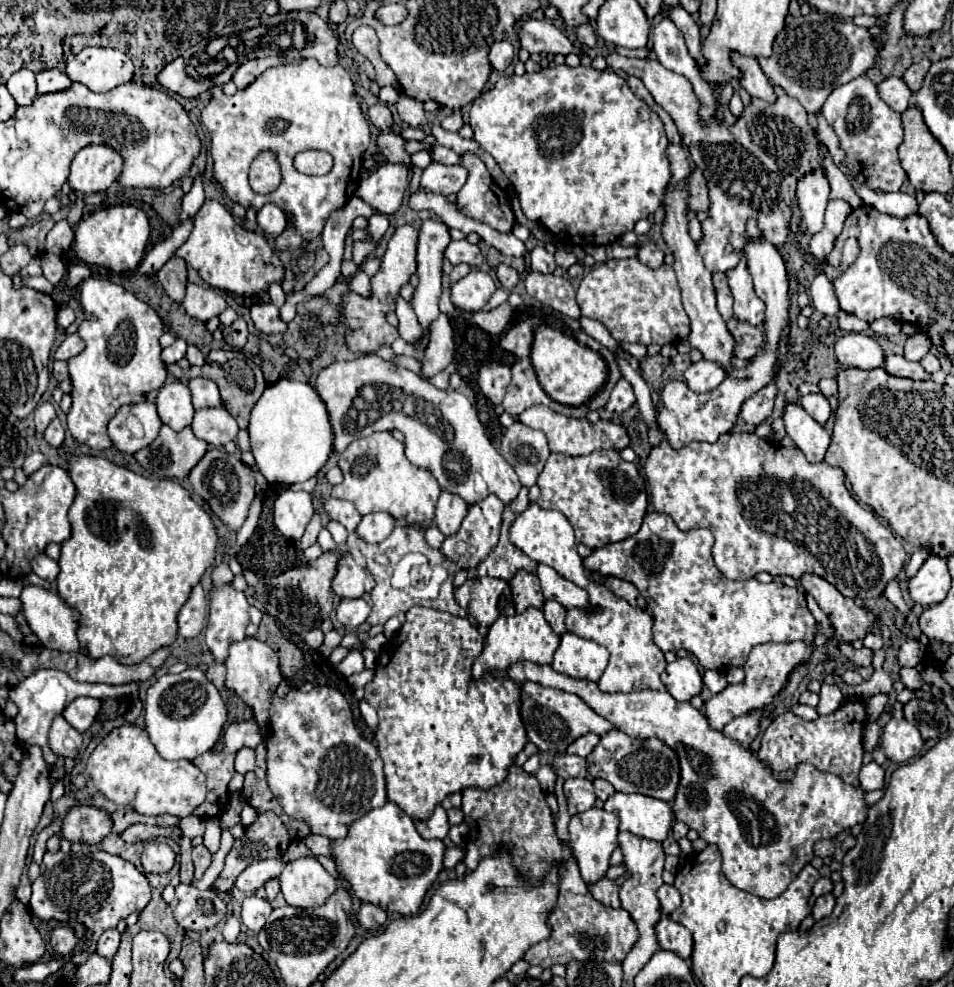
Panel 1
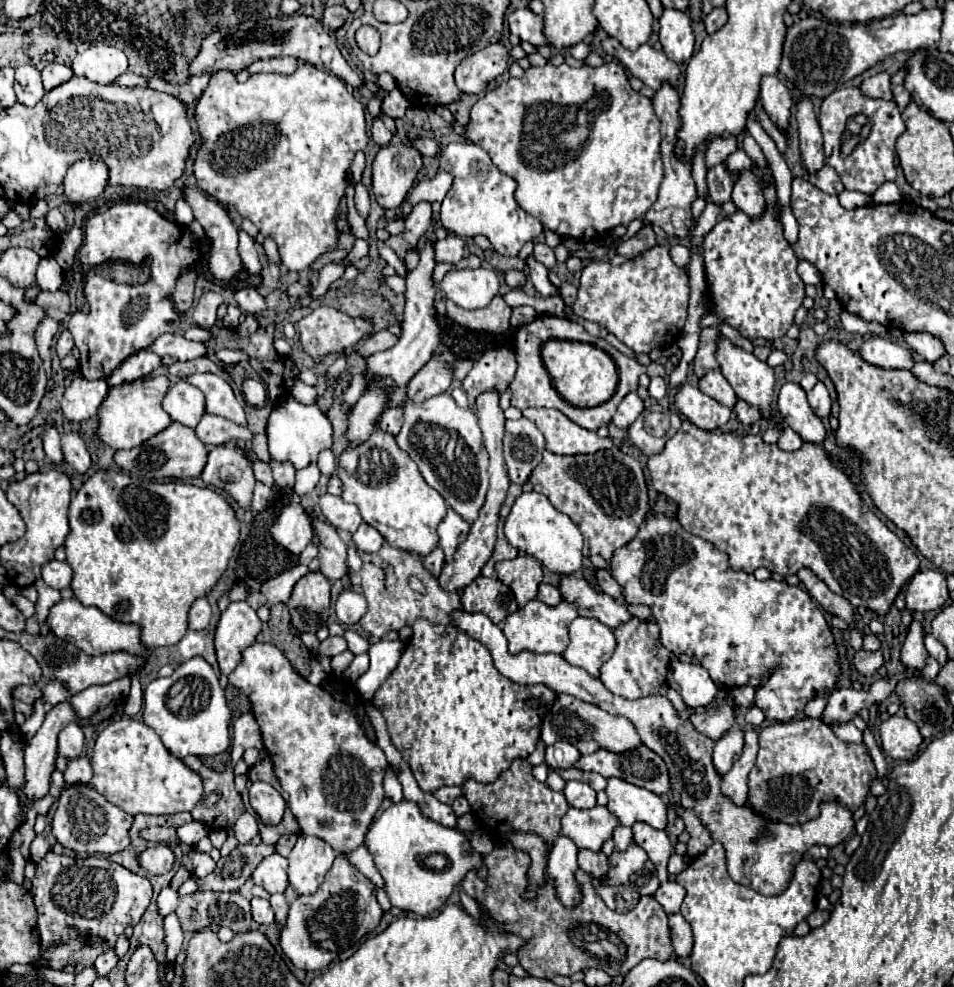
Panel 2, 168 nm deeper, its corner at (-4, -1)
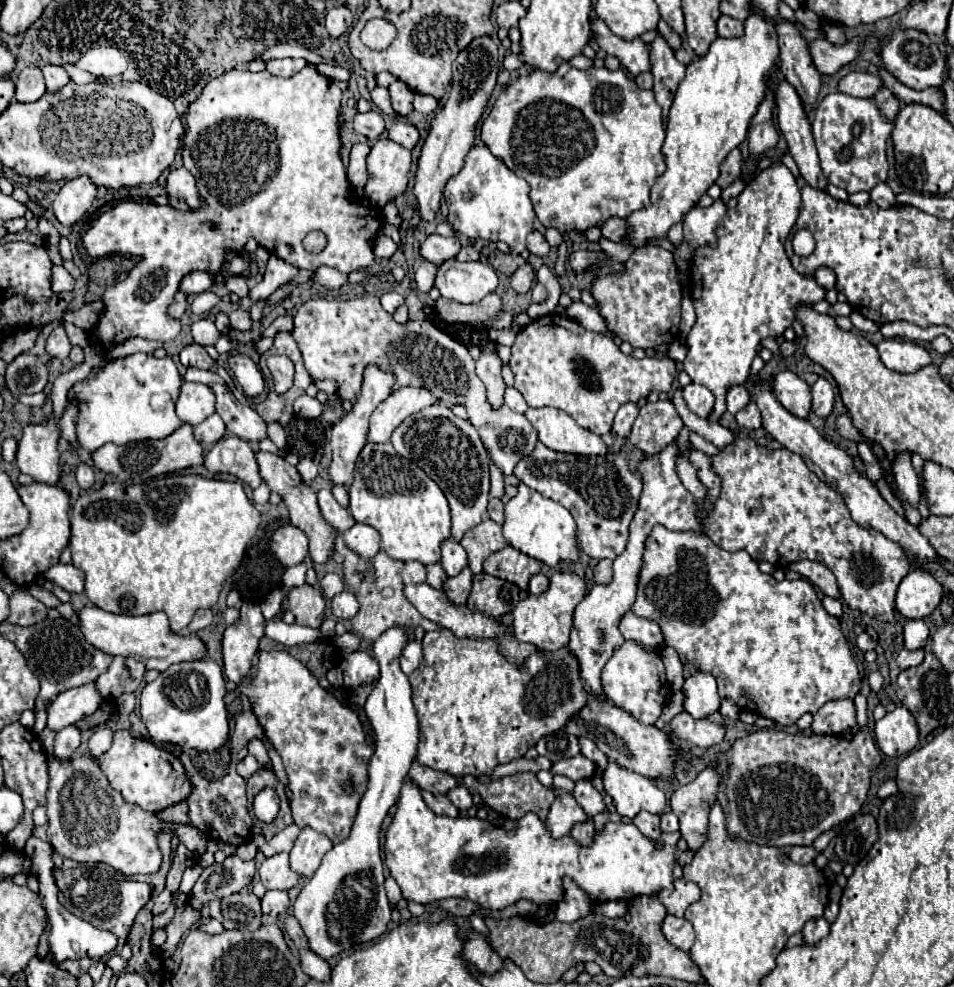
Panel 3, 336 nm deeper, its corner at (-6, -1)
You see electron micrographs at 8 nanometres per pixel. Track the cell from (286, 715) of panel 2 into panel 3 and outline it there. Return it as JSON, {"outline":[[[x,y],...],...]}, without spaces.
{"outline":[[[276,650],[262,652],[256,678],[252,682],[248,682],[246,678],[242,684],[238,684],[238,688],[250,698],[254,714],[264,734],[268,736],[268,740],[274,744],[274,748],[284,760],[290,788],[294,792],[294,800],[290,804],[294,822],[300,828],[310,826],[326,834],[332,840],[332,844],[340,844],[342,840],[346,840],[346,836],[350,834],[354,816],[358,812],[362,792],[366,790],[366,780],[368,780],[366,766],[370,756],[374,754],[374,750],[366,744],[366,736],[364,736],[358,714],[340,704],[328,690],[320,688],[318,680],[310,674],[310,670],[286,652],[276,652]]]}

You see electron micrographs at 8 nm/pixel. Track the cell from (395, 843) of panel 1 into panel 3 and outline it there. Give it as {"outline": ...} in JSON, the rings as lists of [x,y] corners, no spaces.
{"outline":[[[406,778],[404,780],[404,786],[402,786],[402,794],[400,794],[400,800],[396,804],[396,814],[394,814],[394,820],[392,824],[388,826],[386,830],[386,840],[384,840],[384,854],[386,854],[386,866],[392,874],[392,878],[398,882],[400,890],[402,890],[402,896],[406,900],[414,900],[418,904],[430,904],[430,902],[436,902],[436,900],[444,900],[444,898],[464,898],[464,900],[472,900],[476,902],[478,906],[482,908],[490,908],[490,910],[504,910],[506,906],[514,906],[518,900],[528,900],[528,902],[534,902],[534,904],[558,904],[564,900],[564,888],[562,888],[562,882],[566,876],[572,876],[572,880],[588,894],[588,898],[592,902],[604,902],[604,900],[632,900],[636,896],[656,896],[662,888],[674,888],[674,876],[672,876],[672,870],[676,866],[676,842],[680,840],[680,832],[672,832],[672,834],[662,834],[662,846],[658,848],[654,840],[650,840],[648,836],[644,836],[634,824],[624,824],[624,822],[606,822],[602,832],[596,832],[594,834],[594,840],[588,844],[588,846],[582,846],[578,844],[570,834],[568,836],[562,836],[562,838],[552,838],[548,828],[546,828],[546,822],[542,822],[538,816],[534,816],[534,812],[528,812],[526,816],[522,816],[520,820],[516,820],[516,828],[514,830],[504,830],[500,826],[494,826],[490,820],[486,818],[476,818],[476,816],[456,816],[456,818],[450,818],[450,816],[440,816],[440,814],[434,814],[422,800],[422,794],[420,794],[420,786],[414,784],[414,780]]]}

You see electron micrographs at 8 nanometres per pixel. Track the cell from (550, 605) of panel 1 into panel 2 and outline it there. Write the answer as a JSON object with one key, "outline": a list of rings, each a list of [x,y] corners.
{"outline":[[[540,584],[538,600],[544,602],[544,604],[548,604],[548,606],[556,606],[556,604],[560,604],[562,596],[560,596],[560,592],[558,592],[556,586],[552,586],[552,584]]]}

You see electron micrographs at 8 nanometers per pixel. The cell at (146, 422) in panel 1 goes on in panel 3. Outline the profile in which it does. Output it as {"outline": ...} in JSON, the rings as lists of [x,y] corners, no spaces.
{"outline":[[[130,354],[124,358],[116,358],[108,362],[104,368],[98,372],[90,372],[88,378],[76,382],[68,390],[68,402],[78,404],[78,420],[76,420],[76,432],[78,432],[78,442],[84,450],[94,452],[100,446],[112,442],[112,444],[128,444],[136,440],[160,440],[170,436],[176,428],[180,428],[184,422],[176,416],[174,406],[180,394],[182,386],[182,376],[170,356],[166,358],[156,358],[152,354]]]}

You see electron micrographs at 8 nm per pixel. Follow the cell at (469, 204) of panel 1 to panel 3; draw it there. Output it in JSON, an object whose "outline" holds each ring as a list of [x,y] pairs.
{"outline":[[[474,146],[466,156],[464,168],[446,184],[444,200],[450,208],[448,222],[458,234],[472,240],[502,240],[512,248],[512,254],[522,254],[526,250],[526,236],[532,232],[536,218],[528,194],[530,186],[526,180],[510,172],[490,148]]]}

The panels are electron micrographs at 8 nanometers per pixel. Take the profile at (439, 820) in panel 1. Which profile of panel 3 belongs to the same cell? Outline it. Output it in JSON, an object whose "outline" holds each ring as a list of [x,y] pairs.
{"outline":[[[422,790],[422,798],[436,814],[446,814],[446,816],[452,816],[452,818],[458,816],[458,808],[454,808],[454,804],[450,804],[446,794],[432,794],[432,792]]]}

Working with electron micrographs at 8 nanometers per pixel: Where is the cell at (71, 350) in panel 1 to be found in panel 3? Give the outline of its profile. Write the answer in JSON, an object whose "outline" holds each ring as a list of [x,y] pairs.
{"outline":[[[58,324],[52,332],[50,332],[50,336],[48,336],[48,340],[46,340],[46,352],[50,354],[50,356],[54,356],[54,358],[68,358],[68,354],[70,354],[70,340],[68,340],[68,336],[66,336],[66,330],[64,330],[64,326],[62,324]]]}

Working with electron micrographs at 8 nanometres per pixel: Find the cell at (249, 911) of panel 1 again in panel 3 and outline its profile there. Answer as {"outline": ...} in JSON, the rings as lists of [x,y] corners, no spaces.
{"outline":[[[268,890],[266,896],[262,898],[262,912],[266,916],[280,916],[288,910],[290,900],[288,900],[288,892],[284,890]]]}

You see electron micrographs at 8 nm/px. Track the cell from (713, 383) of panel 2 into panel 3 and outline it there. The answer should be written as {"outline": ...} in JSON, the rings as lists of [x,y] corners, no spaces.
{"outline":[[[734,386],[728,390],[728,412],[736,414],[738,410],[742,410],[748,402],[750,402],[750,392],[746,390],[746,386]]]}

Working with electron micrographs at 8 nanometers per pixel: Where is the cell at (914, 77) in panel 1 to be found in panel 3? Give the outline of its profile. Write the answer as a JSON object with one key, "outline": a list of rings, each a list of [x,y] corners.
{"outline":[[[880,88],[874,96],[874,104],[878,106],[878,110],[882,112],[882,116],[886,116],[886,120],[894,120],[898,110],[900,110],[900,102],[892,96],[892,92],[888,88]]]}

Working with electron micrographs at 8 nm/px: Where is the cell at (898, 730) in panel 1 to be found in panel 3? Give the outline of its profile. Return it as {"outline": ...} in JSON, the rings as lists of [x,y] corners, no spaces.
{"outline":[[[898,706],[874,724],[876,746],[886,756],[906,756],[918,744],[918,726],[914,716]]]}

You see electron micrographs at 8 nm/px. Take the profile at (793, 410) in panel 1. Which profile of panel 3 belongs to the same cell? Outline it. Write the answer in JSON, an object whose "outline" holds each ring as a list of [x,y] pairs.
{"outline":[[[782,370],[772,376],[772,392],[776,400],[794,416],[806,418],[810,412],[810,386],[790,370]]]}

